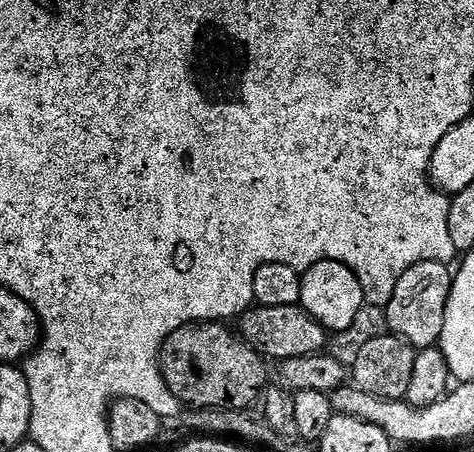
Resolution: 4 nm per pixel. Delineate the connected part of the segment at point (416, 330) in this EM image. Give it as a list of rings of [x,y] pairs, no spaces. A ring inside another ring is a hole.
[[[422,261],[409,268],[397,282],[389,304],[384,307],[386,329],[405,339],[417,350],[438,345],[441,332],[444,331],[445,308],[453,282],[452,271],[444,262]]]

